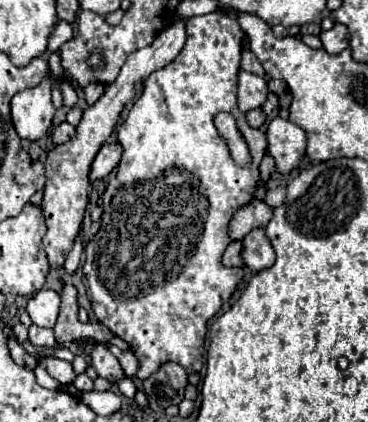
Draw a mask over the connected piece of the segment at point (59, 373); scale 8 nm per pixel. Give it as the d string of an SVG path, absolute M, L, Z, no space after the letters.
M44 357L44 359L40 361L40 365L42 365L54 379L58 379L62 385L71 384L76 377L72 364L65 360Z

